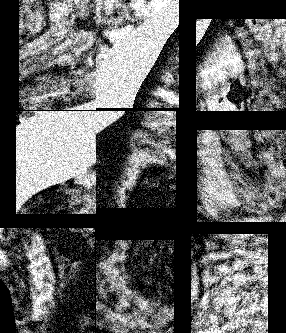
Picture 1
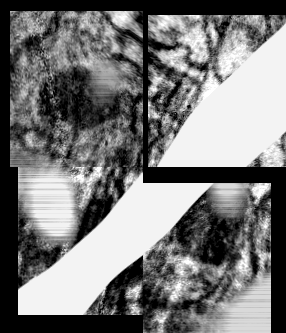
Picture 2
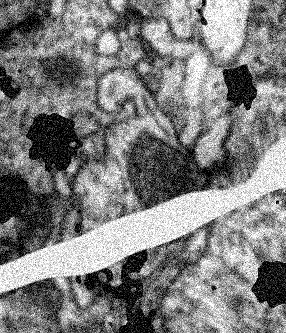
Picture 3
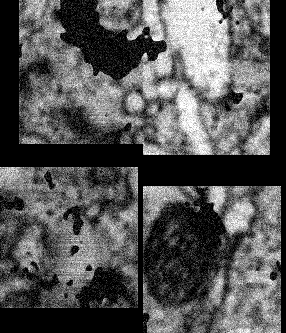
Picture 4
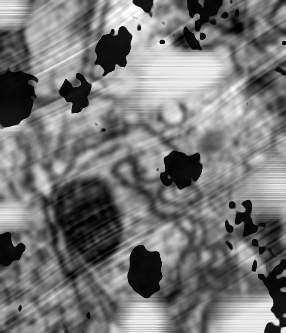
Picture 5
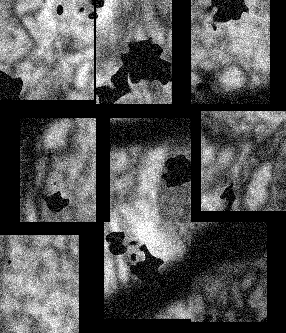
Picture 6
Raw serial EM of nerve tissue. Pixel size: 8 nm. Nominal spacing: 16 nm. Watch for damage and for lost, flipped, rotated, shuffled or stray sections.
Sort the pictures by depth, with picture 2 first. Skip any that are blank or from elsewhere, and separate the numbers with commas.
2, 1, 4, 3, 6, 5

